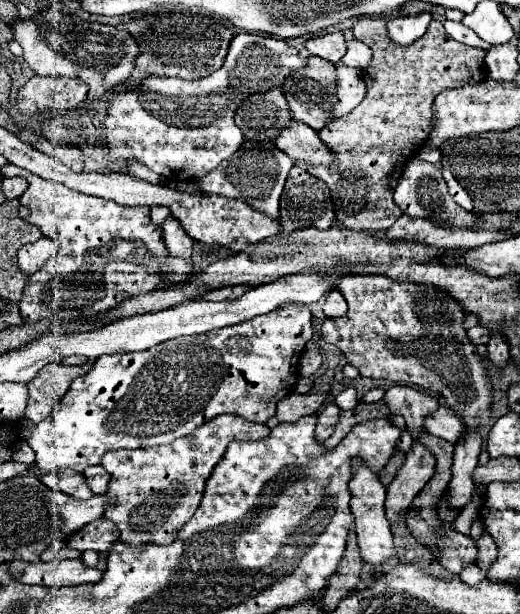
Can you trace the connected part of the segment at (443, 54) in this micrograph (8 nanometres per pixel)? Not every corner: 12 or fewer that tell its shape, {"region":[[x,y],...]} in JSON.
{"region":[[382,17],[368,93],[320,139],[340,225],[388,229],[392,189],[430,133],[434,97],[486,79],[438,19],[406,47]]}

